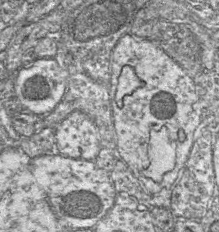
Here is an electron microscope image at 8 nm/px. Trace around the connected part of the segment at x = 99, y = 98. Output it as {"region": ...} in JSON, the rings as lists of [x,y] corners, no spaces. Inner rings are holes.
{"region":[[[58,42],[58,51],[54,58],[67,73],[67,86],[65,95],[57,106],[51,112],[41,117],[44,125],[55,128],[71,112],[80,110],[89,115],[97,126],[101,147],[116,149],[116,135],[109,96],[109,83],[102,83],[92,79],[83,70],[77,59],[60,42]]]}

